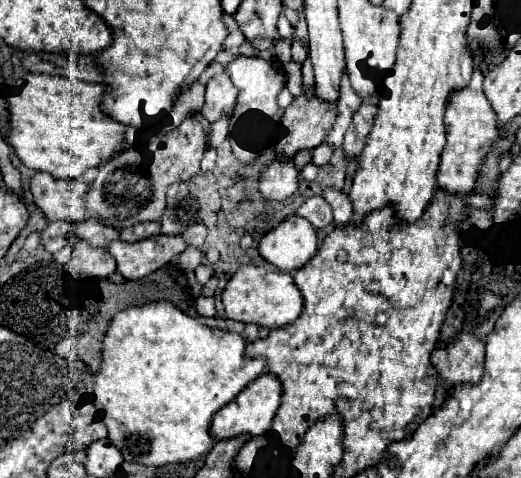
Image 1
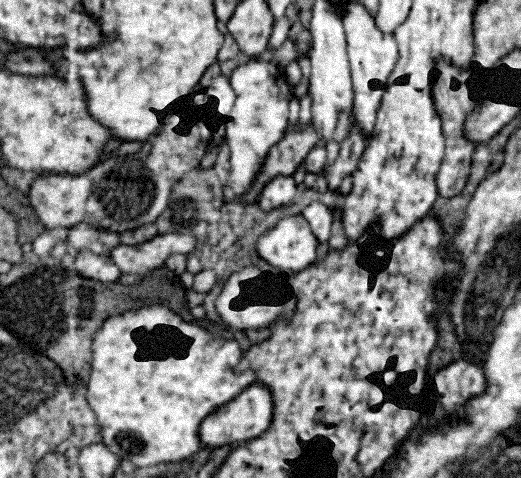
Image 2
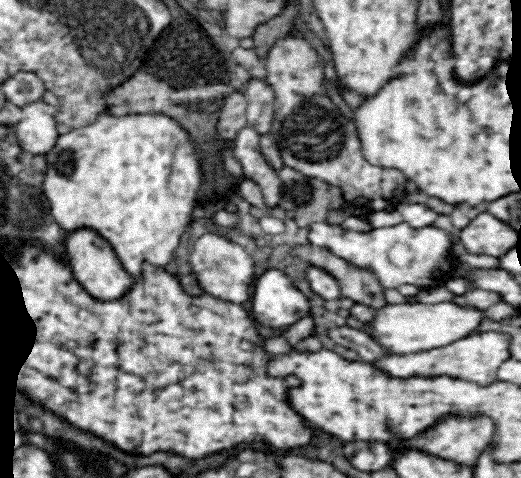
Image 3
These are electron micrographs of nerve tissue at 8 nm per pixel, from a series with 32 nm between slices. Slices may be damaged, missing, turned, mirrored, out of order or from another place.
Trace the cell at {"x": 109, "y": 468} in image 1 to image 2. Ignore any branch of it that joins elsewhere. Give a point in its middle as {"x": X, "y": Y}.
{"x": 97, "y": 464}

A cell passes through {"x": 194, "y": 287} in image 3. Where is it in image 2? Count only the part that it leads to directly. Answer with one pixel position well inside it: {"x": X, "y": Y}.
{"x": 262, "y": 335}

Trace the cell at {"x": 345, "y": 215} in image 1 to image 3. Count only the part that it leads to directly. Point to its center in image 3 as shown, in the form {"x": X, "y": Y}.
{"x": 276, "y": 346}

